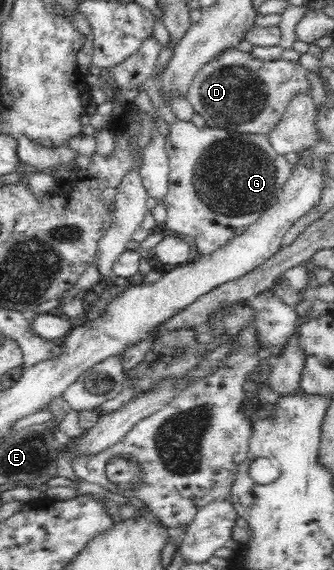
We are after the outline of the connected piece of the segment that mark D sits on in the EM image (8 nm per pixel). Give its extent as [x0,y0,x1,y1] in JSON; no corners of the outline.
[187,46,312,135]

